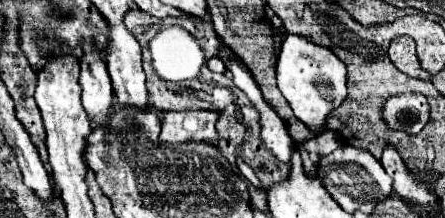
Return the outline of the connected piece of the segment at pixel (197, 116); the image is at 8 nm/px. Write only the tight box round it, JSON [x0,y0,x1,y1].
[161,111,221,143]

